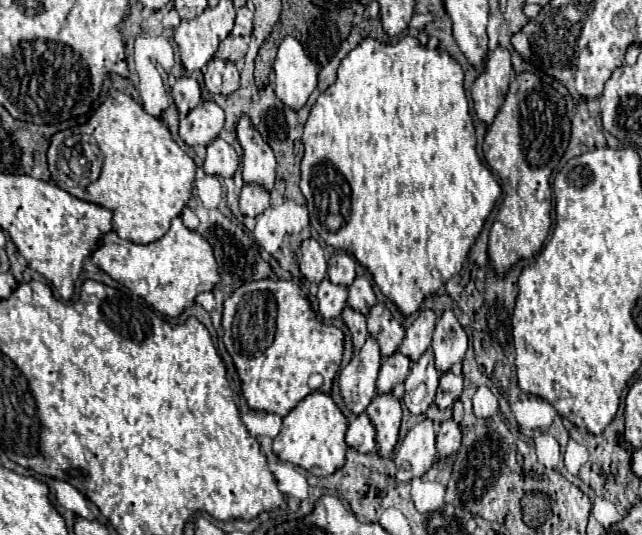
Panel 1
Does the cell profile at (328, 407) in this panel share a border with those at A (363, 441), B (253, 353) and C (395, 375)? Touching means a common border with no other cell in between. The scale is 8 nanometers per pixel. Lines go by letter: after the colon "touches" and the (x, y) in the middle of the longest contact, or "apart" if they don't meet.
A: touches (345, 435)
B: touches (297, 404)
C: apart

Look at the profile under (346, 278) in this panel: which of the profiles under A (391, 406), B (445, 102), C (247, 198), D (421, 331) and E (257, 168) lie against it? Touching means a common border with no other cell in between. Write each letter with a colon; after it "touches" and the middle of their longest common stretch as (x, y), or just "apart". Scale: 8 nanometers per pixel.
A: apart
B: touches (347, 252)
C: apart
D: apart
E: apart

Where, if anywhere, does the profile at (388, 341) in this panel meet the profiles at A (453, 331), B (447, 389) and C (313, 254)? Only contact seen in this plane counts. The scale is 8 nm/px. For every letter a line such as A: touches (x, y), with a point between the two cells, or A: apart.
A: apart
B: apart
C: apart

